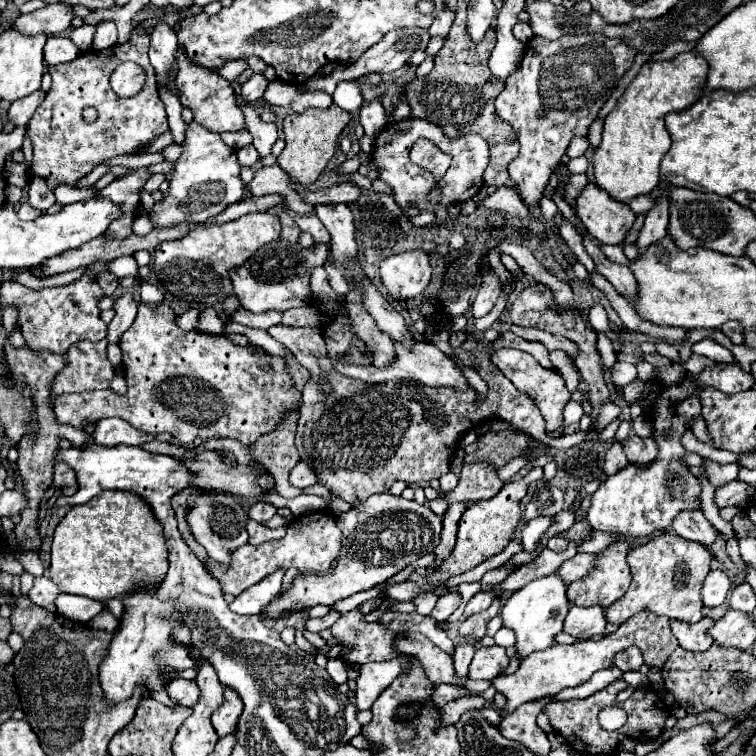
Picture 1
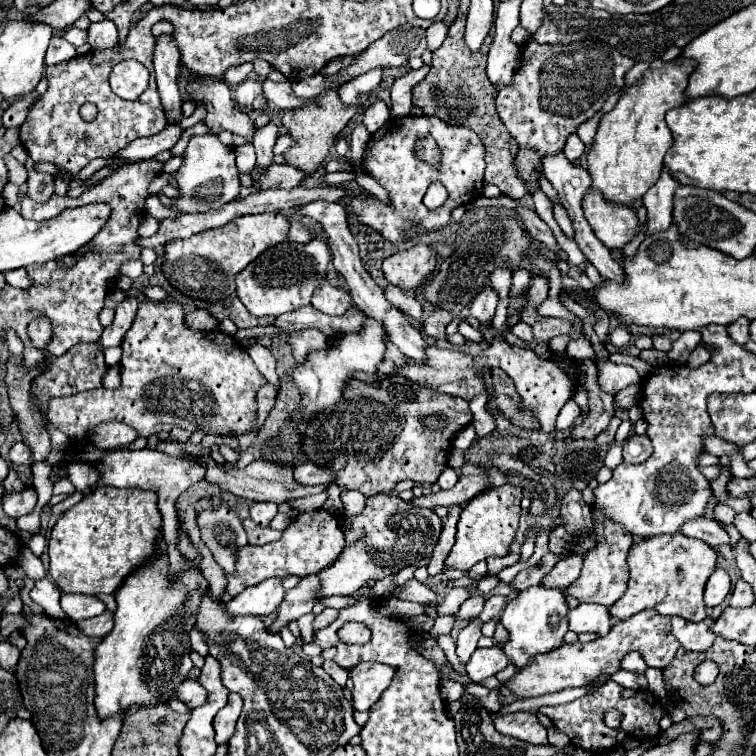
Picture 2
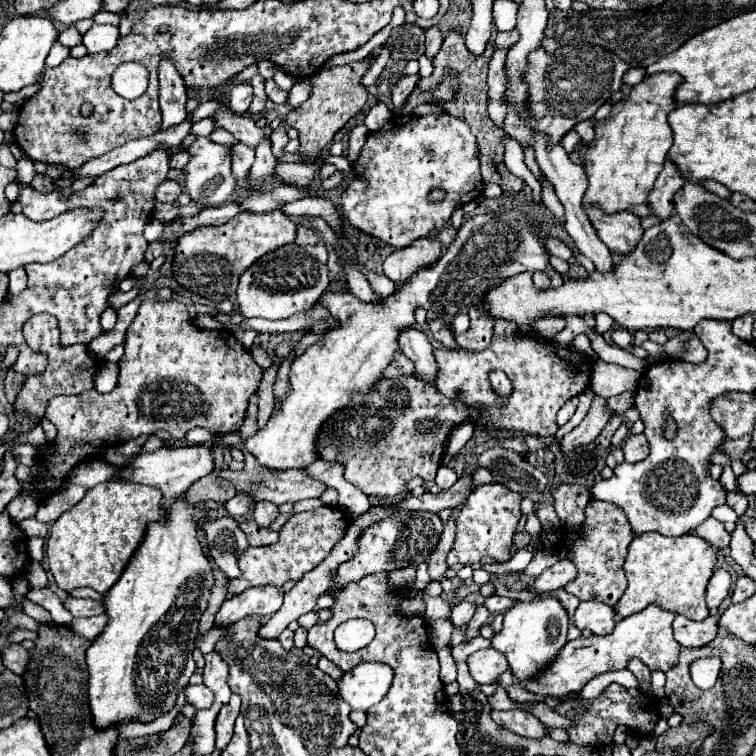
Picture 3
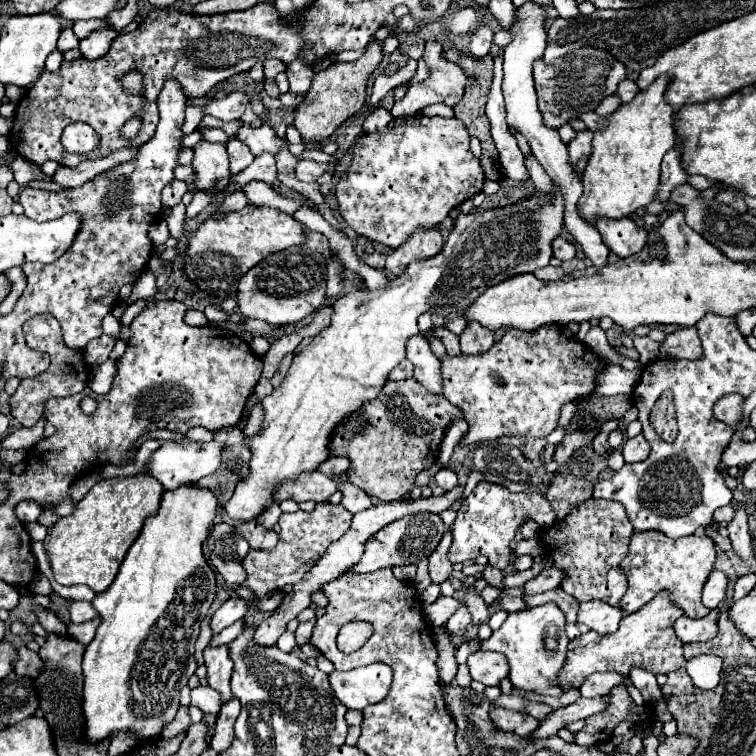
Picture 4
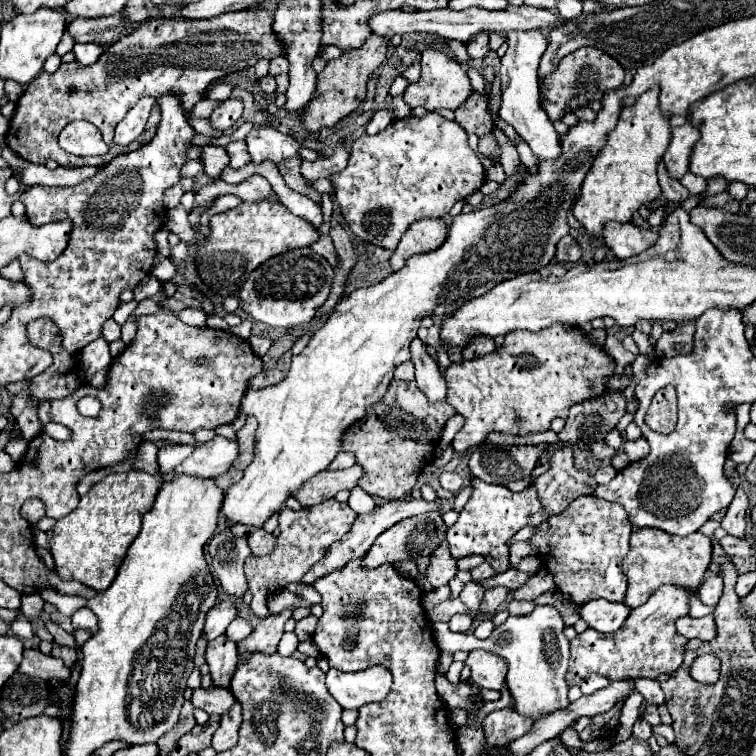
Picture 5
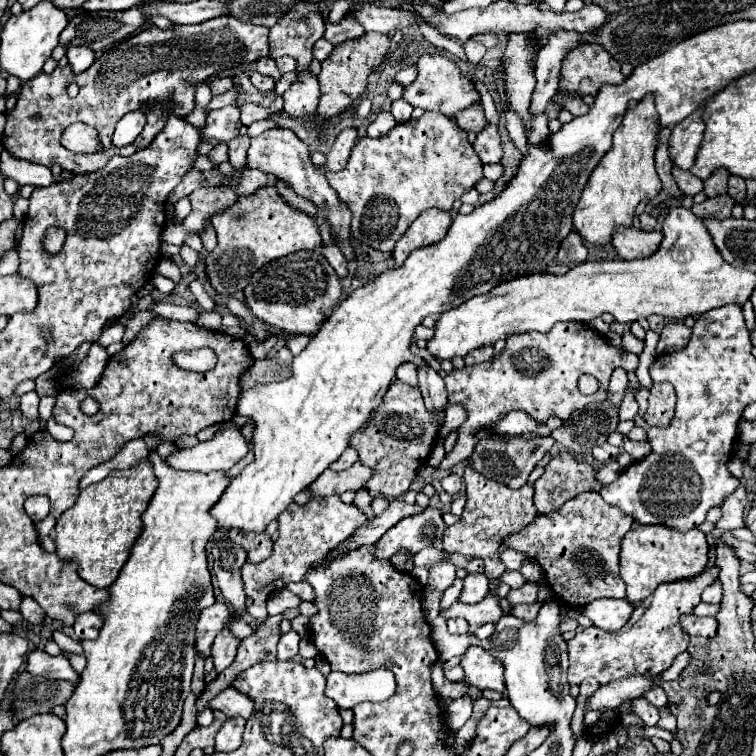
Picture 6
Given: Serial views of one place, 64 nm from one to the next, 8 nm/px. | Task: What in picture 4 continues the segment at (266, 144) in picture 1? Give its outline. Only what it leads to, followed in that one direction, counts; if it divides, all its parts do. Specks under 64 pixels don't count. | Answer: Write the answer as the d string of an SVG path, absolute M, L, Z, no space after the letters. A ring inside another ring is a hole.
M262 152L260 156L256 156L254 164L248 166L244 172L232 176L234 182L238 184L248 184L252 180L262 180L262 182L268 182L268 184L276 184L278 178L276 178L276 160L270 152Z

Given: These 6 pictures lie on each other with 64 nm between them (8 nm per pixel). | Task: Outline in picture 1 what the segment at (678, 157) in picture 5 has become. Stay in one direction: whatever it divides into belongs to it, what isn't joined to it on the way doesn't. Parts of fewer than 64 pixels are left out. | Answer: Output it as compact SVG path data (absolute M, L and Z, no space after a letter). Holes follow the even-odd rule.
M662 198L658 200L660 204L656 204L644 220L644 226L638 234L636 246L638 246L638 256L644 254L644 248L648 248L648 244L654 244L656 240L662 240L666 236L666 226L668 226L668 200Z

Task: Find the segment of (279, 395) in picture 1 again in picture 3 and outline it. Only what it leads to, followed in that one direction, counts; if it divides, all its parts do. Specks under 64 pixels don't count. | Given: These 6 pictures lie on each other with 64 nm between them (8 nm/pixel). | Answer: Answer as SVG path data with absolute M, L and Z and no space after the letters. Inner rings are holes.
M144 300L144 302L142 302L142 306L140 306L136 318L134 318L132 324L128 326L126 342L124 342L124 356L120 358L118 364L120 364L120 378L118 378L118 386L116 386L112 392L100 394L100 392L96 392L96 390L88 390L88 392L82 392L82 394L76 394L76 396L56 396L56 398L50 400L50 404L48 404L48 408L46 408L46 418L58 428L58 440L56 440L56 444L46 444L44 448L40 448L40 450L38 450L38 458L36 458L36 462L42 466L42 474L44 474L44 484L46 484L46 486L50 486L50 488L60 486L60 484L66 480L66 476L70 474L70 470L72 470L78 462L86 460L86 458L92 454L92 450L102 450L102 448L106 448L116 436L122 436L124 440L132 440L132 438L138 438L138 436L142 436L142 434L150 436L150 434L154 434L156 430L166 430L166 432L170 432L170 436L172 436L174 440L184 440L186 432L192 430L192 428L196 428L196 426L206 428L206 430L212 432L212 434L228 434L228 432L240 430L240 426L242 426L242 422L244 422L244 418L246 418L248 400L250 400L250 396L258 390L260 380L262 380L263 376L263 371L258 368L258 364L252 359L250 352L234 338L232 332L228 332L228 330L200 330L200 328L196 328L196 324L188 322L186 306L180 304L180 302L174 302L174 300L164 300L164 302L158 302L158 300Z

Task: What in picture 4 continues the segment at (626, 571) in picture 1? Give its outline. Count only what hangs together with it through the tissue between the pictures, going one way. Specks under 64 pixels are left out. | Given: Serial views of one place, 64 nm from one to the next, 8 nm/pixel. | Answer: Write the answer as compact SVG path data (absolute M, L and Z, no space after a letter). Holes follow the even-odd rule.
M590 498L580 504L572 514L544 532L546 550L554 554L554 566L564 568L568 576L562 582L562 590L572 594L578 602L602 600L610 606L618 606L628 582L620 570L622 558L628 554L630 536L634 528L622 508L622 504Z

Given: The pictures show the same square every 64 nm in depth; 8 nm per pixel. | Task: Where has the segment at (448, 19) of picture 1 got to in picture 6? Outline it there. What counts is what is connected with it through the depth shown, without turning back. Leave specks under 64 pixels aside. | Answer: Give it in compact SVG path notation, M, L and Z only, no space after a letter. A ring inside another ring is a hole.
M422 54L418 60L418 78L404 88L404 100L412 106L420 106L424 110L434 110L444 116L454 116L456 112L472 106L480 100L480 94L476 90L466 92L466 78L460 70L460 66L450 60L444 54Z

